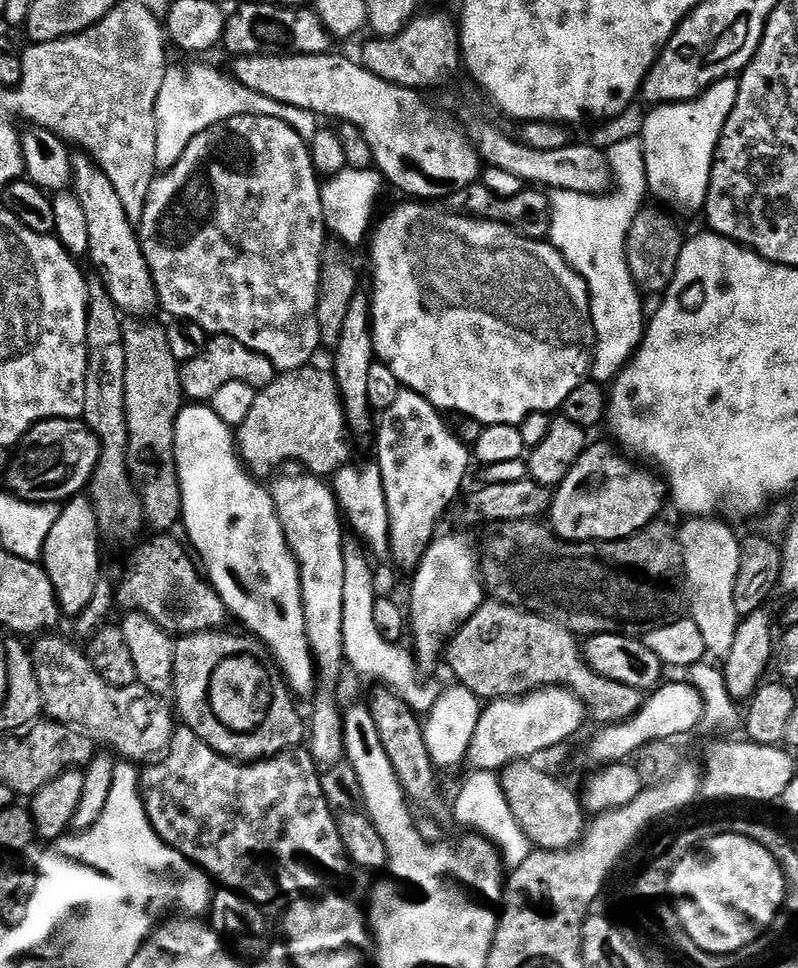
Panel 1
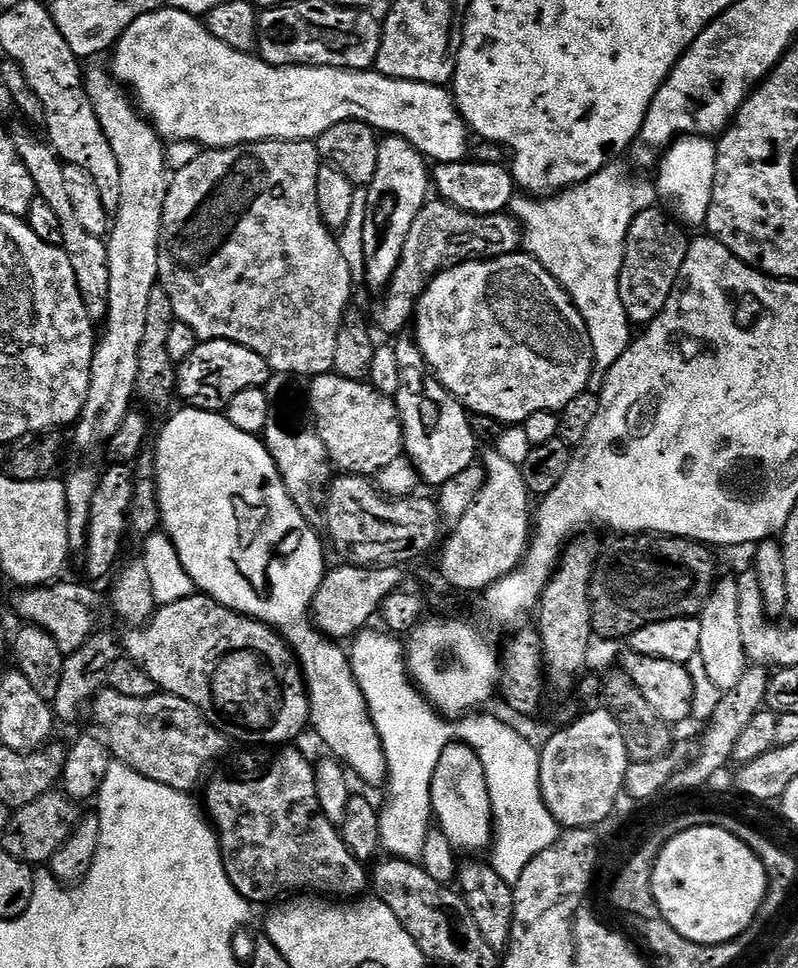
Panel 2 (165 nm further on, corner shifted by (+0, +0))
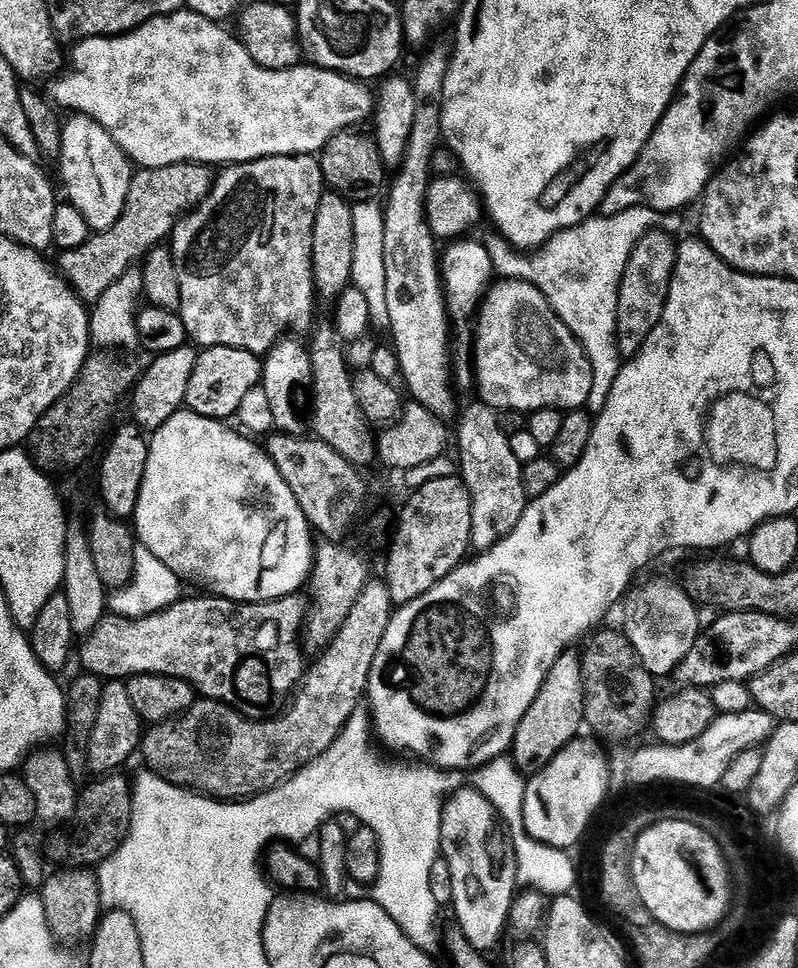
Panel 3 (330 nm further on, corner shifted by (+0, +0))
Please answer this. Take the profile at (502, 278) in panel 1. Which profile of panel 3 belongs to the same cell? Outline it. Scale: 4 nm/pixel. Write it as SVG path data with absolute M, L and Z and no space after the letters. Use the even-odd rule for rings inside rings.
M507 278L501 279L499 282L493 283L491 287L483 295L483 299L479 302L478 315L475 317L476 320L476 384L480 387L480 396L479 399L483 403L489 404L490 407L497 410L503 410L503 408L509 408L512 412L523 412L523 414L529 414L532 412L540 411L543 408L557 408L561 410L571 410L571 409L583 409L585 405L589 403L592 399L592 367L588 361L588 356L584 353L584 347L580 345L580 339L578 339L575 334L573 334L568 327L564 325L561 320L556 316L556 311L550 306L550 302L546 297L544 297L538 289L535 288L532 284L527 284L525 280L509 280Z

